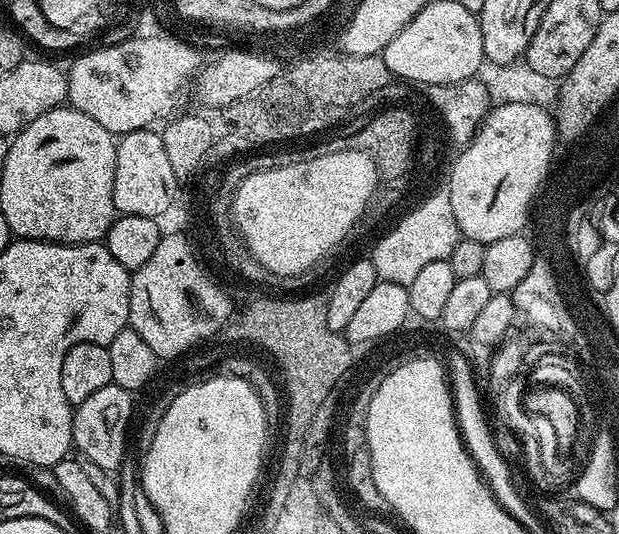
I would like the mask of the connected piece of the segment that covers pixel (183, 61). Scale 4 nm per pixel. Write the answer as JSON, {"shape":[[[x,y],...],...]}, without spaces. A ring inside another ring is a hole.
{"shape":[[[137,34],[129,39],[123,40],[122,43],[115,44],[109,48],[102,48],[99,46],[93,47],[93,52],[88,52],[85,54],[85,56],[78,57],[77,60],[73,62],[72,69],[69,67],[66,72],[68,78],[67,103],[71,105],[71,107],[79,110],[79,112],[82,114],[88,114],[90,118],[94,118],[94,122],[102,122],[102,126],[106,126],[106,130],[113,134],[133,132],[139,128],[146,128],[155,125],[155,120],[158,119],[163,112],[168,112],[171,110],[172,103],[174,103],[180,96],[180,91],[182,91],[183,88],[191,82],[191,80],[193,83],[193,81],[197,79],[198,73],[202,67],[202,59],[200,60],[199,54],[196,53],[190,45],[183,44],[183,39],[177,38],[178,40],[175,40],[175,38],[172,37],[175,35],[164,35],[168,36],[143,36],[143,34]]]}

